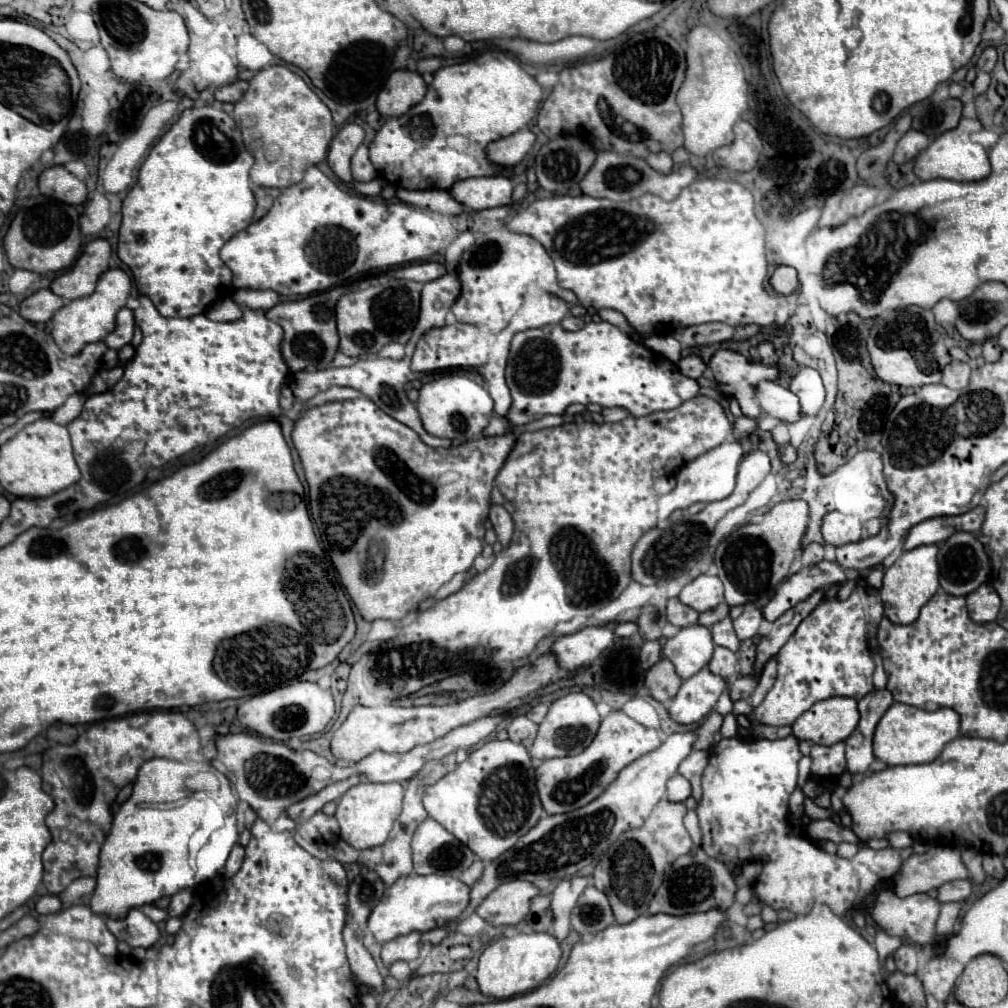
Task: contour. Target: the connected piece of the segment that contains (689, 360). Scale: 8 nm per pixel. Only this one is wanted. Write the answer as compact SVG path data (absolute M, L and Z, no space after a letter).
M687 356L687 358L683 358L683 360L677 362L677 368L679 368L679 372L685 374L687 378L699 378L699 376L703 376L703 372L705 372L707 366L701 362L701 358L697 358L697 356Z

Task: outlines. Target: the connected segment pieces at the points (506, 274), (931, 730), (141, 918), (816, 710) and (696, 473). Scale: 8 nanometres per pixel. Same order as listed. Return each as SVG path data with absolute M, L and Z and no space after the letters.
M503 228L491 230L475 240L475 248L467 250L459 262L461 296L453 304L453 314L459 322L475 324L493 334L501 332L523 304L523 294L541 290L563 298L567 304L577 304L577 296L557 284L555 266L545 248L527 234L517 234Z
M893 704L879 720L873 736L873 754L887 766L905 764L925 764L933 762L941 748L959 736L959 716L951 708L941 708L935 712L911 708L907 704Z
M131 908L125 918L109 918L107 916L105 924L119 940L125 940L129 946L149 948L159 938L157 924L149 916L145 916L139 908Z
M835 696L813 704L799 720L795 720L793 736L797 740L809 740L813 744L831 746L855 730L859 722L857 702L851 698Z
M725 442L701 456L697 456L693 462L685 464L677 474L677 486L659 498L659 528L669 526L669 514L677 508L689 508L695 502L715 502L727 498L735 488L735 476L737 466L745 454L745 448L741 442Z

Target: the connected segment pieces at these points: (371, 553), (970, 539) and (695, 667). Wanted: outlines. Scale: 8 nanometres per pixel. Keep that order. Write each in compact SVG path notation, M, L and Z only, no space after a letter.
M361 396L355 400L345 400L345 402L327 402L321 406L313 406L309 408L297 422L291 434L293 446L297 448L303 472L305 472L305 480L309 486L309 514L311 520L315 522L317 530L319 530L319 542L323 546L323 550L329 554L331 562L335 564L343 586L347 588L351 600L355 602L357 610L361 612L361 616L365 620L377 620L377 618L387 618L387 620L401 620L407 612L411 612L419 602L435 596L435 592L449 582L457 572L465 572L471 568L473 560L481 554L483 550L483 536L485 536L485 520L487 520L487 512L489 512L489 494L493 488L493 480L499 472L499 468L503 466L507 452L511 450L515 438L511 434L505 436L493 436L493 438L479 438L479 440L469 440L463 442L459 446L451 446L451 448L427 448L419 436L415 432L411 432L411 428L407 428L405 424L397 422L395 418L387 416L381 408L377 408L369 398Z
M955 532L939 546L939 584L953 596L967 596L989 578L989 556L969 532Z
M693 624L681 628L673 638L665 642L663 656L673 662L681 680L687 680L709 664L713 648L715 644L709 628Z

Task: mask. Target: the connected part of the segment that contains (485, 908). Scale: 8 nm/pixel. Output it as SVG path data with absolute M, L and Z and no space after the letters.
M513 880L491 892L491 896L479 904L477 914L493 926L515 926L525 918L529 912L529 900L537 894L539 890L533 884Z

